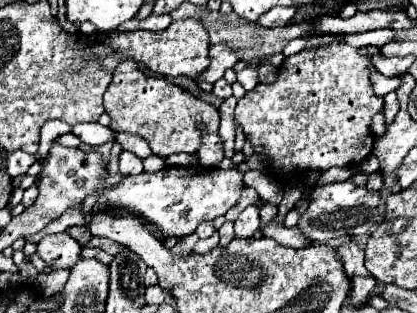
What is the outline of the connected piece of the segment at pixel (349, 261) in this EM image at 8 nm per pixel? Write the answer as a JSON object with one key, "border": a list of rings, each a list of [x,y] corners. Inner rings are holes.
{"border":[[[348,241],[346,245],[338,247],[336,251],[344,263],[348,277],[368,277],[368,271],[364,267],[364,251],[358,249],[354,241]]]}

